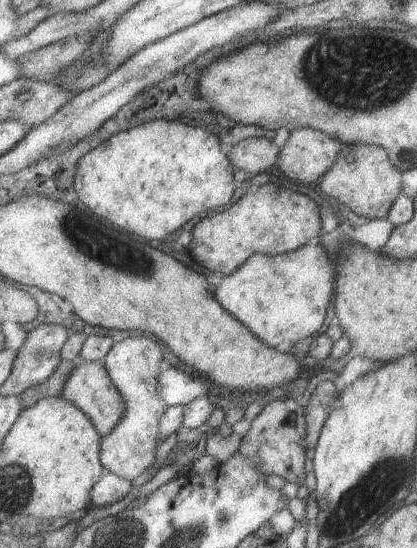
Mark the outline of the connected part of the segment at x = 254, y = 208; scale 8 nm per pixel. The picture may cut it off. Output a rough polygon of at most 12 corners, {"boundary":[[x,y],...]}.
{"boundary":[[278,184],[201,219],[187,245],[229,275],[322,234],[319,205]]}

